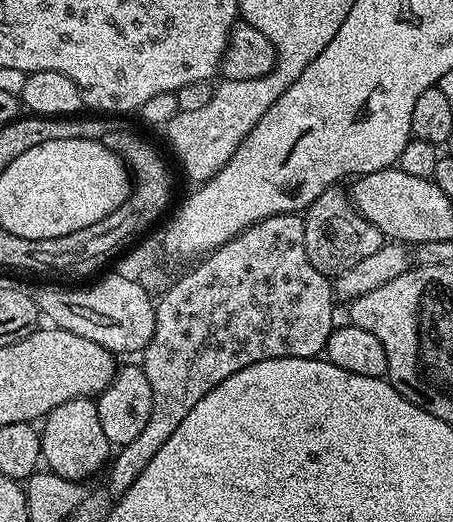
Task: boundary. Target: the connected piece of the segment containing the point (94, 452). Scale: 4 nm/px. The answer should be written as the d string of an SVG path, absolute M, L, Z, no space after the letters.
M94 398L74 399L65 401L65 405L57 405L57 409L50 411L42 420L39 444L46 470L66 479L90 480L90 475L108 466L113 455L113 444L101 429L101 417L97 417Z

